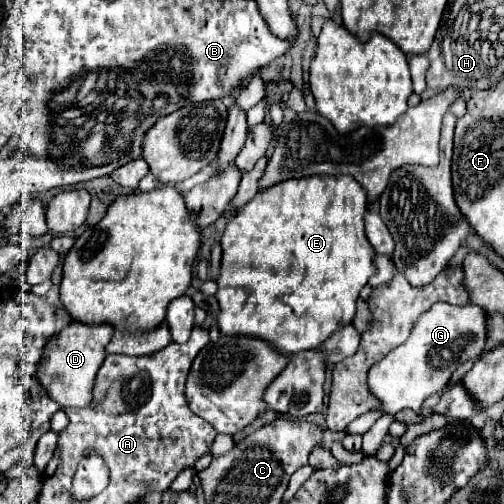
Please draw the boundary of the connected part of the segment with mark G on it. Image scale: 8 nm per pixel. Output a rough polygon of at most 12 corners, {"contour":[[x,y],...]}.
{"contour":[[435,303],[369,369],[381,409],[421,411],[487,343],[483,307]]}

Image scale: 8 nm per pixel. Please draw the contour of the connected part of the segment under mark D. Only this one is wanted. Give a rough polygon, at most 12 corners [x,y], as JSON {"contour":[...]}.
{"contour":[[71,321],[37,377],[61,407],[87,407],[113,335]]}

